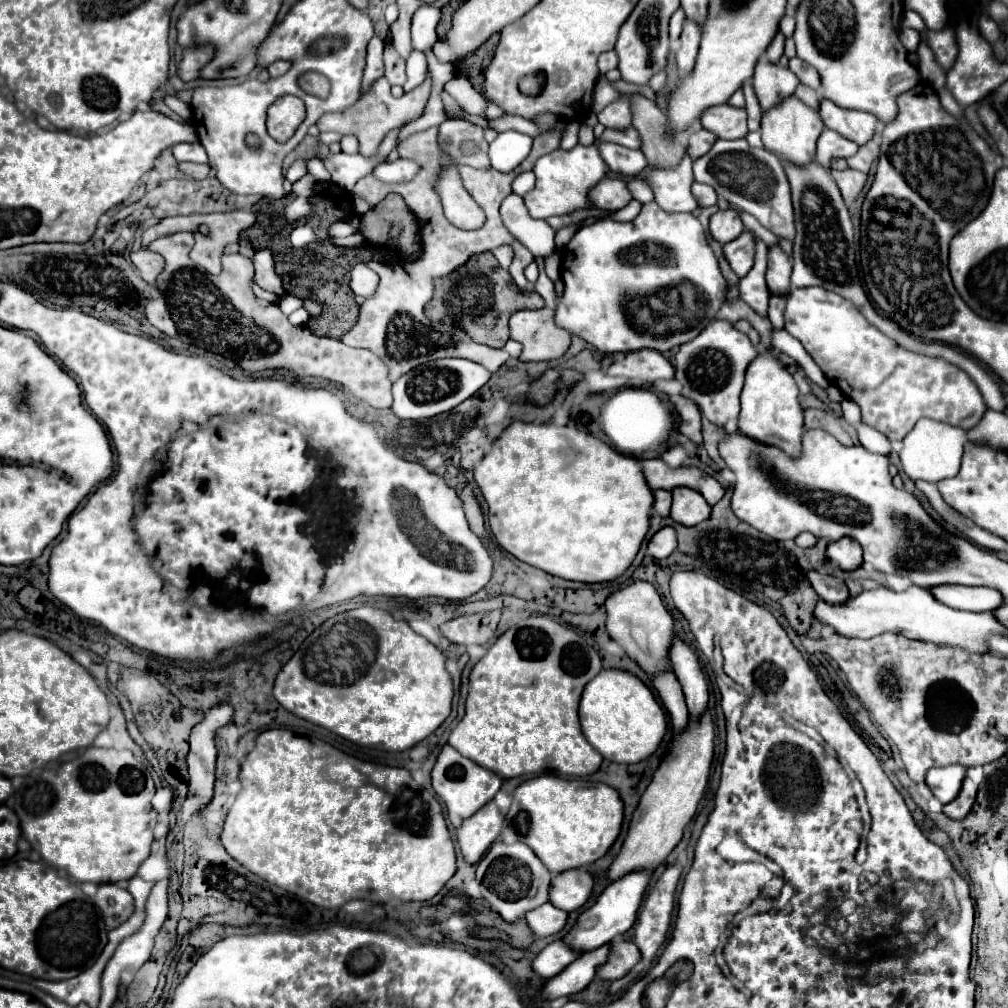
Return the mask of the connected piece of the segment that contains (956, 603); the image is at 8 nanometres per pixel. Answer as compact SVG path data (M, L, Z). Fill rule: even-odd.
M935 586L931 588L931 594L941 604L947 604L955 610L967 610L967 612L991 612L1003 602L1003 596L993 588L971 588L971 586Z

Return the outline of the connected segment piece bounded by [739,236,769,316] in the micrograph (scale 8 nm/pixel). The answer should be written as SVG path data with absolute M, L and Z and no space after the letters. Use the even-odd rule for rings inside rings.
M755 236L755 264L751 272L741 278L739 282L739 296L759 314L767 316L767 300L769 288L765 284L765 270L767 270L767 244Z

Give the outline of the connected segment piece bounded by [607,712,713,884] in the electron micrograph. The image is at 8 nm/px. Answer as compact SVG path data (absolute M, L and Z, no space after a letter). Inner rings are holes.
M709 712L703 714L699 724L689 724L673 746L675 748L667 754L663 764L659 764L651 784L643 792L639 806L633 812L621 852L607 870L609 884L615 878L623 878L627 872L653 872L677 846L683 836L683 828L697 812L713 760L713 724Z

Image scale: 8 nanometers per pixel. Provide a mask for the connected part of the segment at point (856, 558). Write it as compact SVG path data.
M841 538L837 542L831 542L827 546L827 558L845 572L857 570L863 564L861 546L859 546L859 542L851 540L851 538Z

